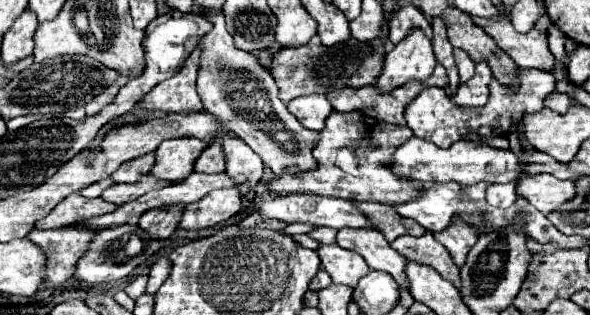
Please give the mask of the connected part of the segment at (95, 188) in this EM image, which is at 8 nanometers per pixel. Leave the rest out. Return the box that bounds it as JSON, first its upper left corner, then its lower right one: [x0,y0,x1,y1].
[80,179,116,197]

